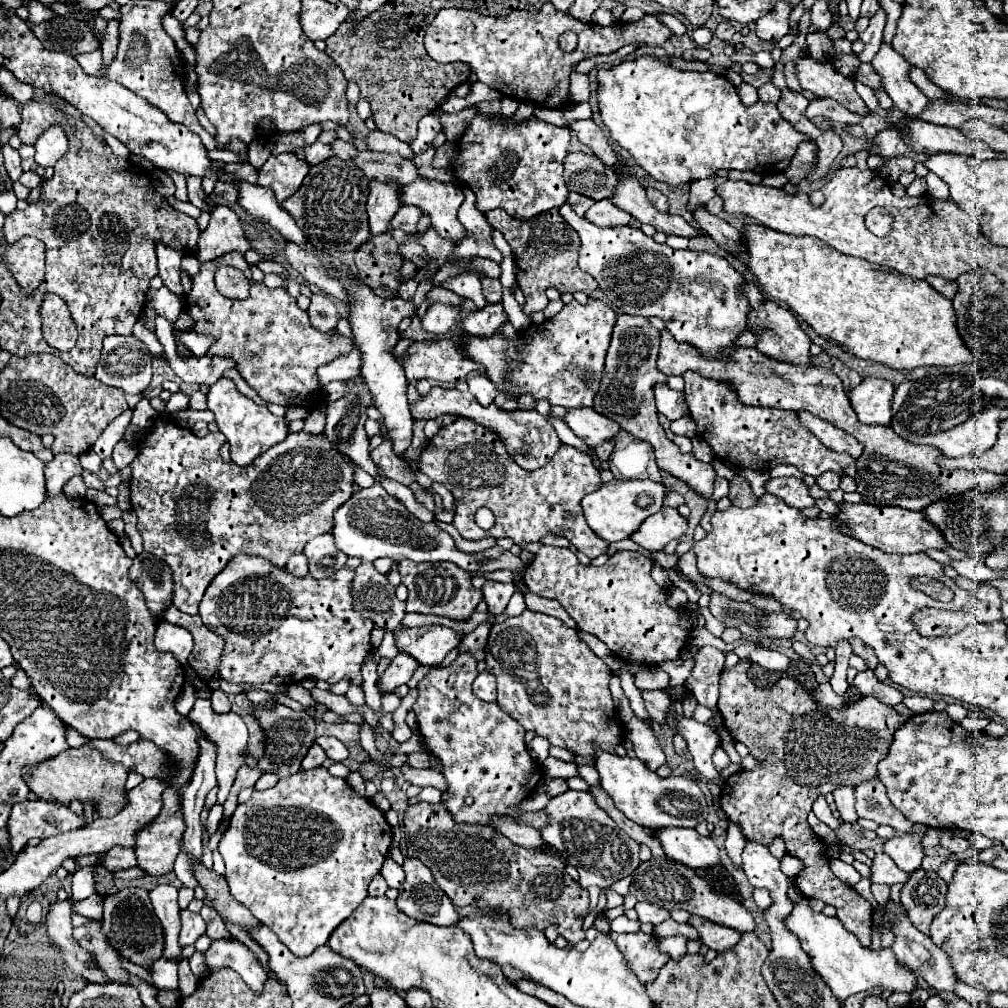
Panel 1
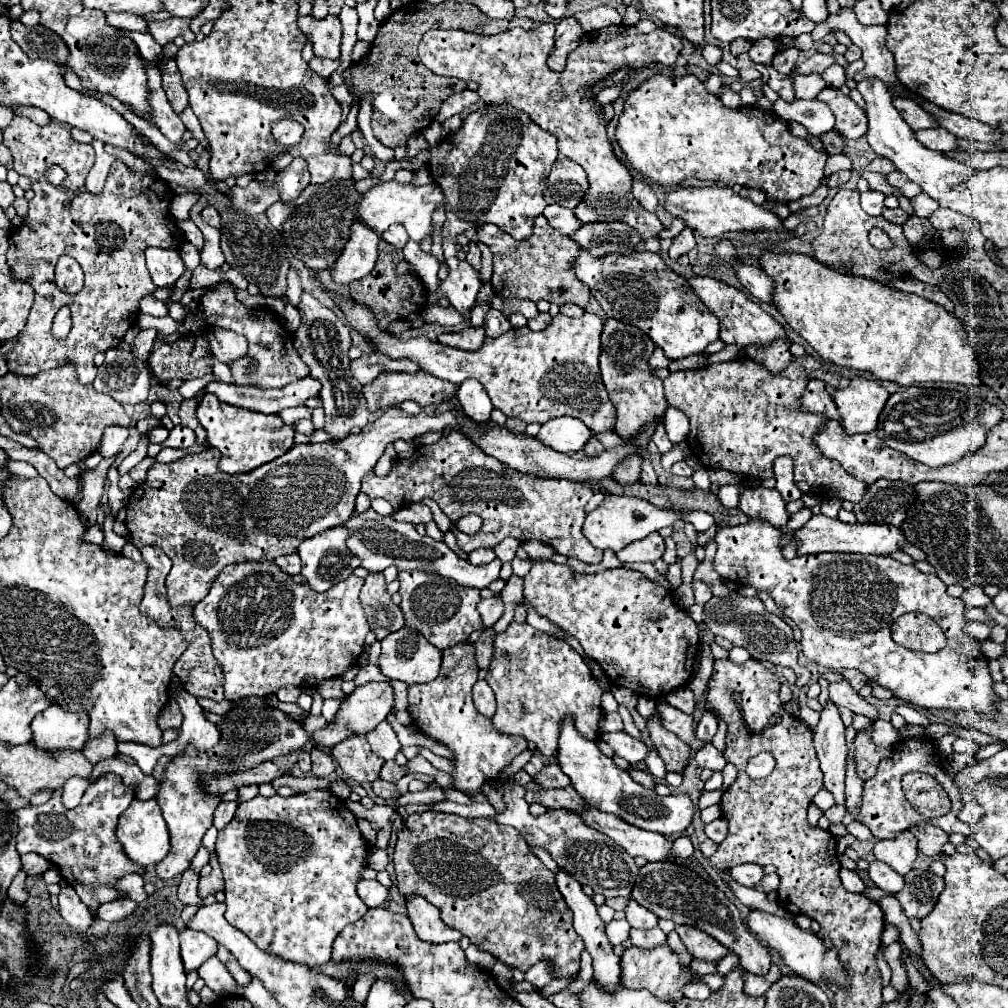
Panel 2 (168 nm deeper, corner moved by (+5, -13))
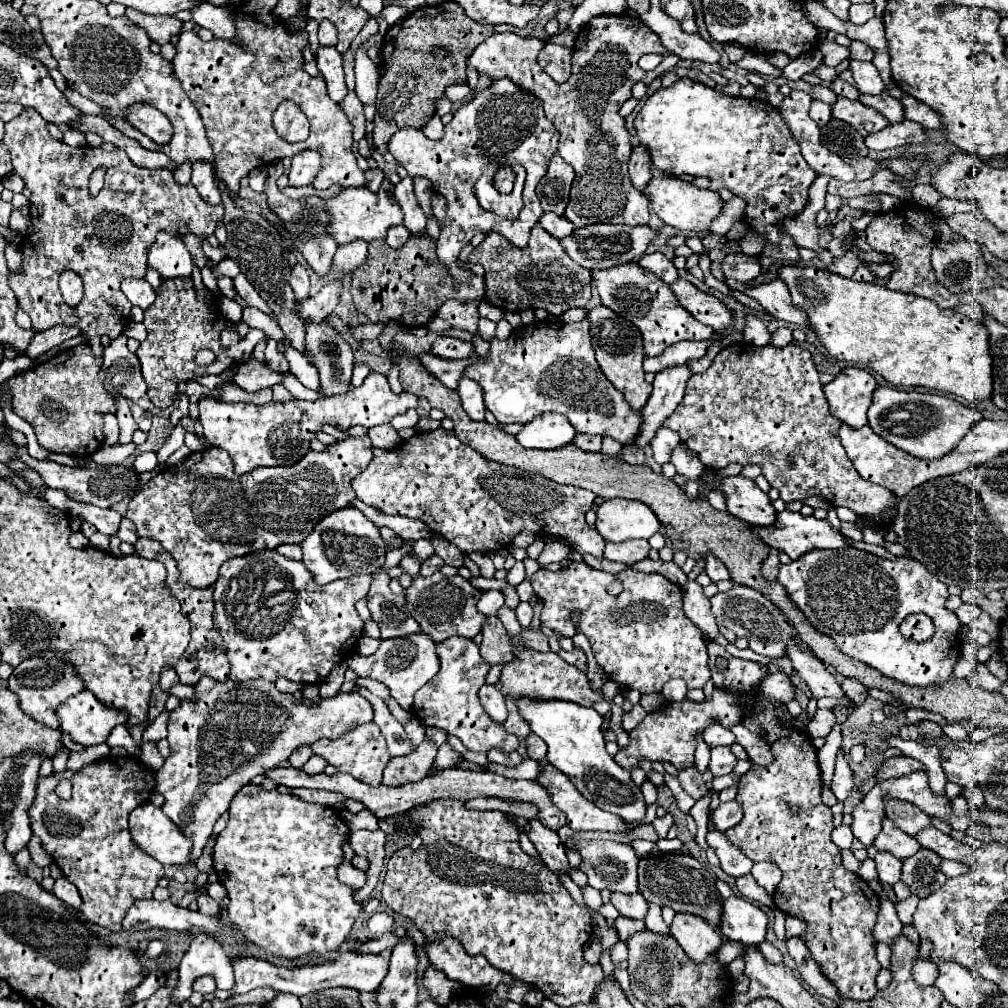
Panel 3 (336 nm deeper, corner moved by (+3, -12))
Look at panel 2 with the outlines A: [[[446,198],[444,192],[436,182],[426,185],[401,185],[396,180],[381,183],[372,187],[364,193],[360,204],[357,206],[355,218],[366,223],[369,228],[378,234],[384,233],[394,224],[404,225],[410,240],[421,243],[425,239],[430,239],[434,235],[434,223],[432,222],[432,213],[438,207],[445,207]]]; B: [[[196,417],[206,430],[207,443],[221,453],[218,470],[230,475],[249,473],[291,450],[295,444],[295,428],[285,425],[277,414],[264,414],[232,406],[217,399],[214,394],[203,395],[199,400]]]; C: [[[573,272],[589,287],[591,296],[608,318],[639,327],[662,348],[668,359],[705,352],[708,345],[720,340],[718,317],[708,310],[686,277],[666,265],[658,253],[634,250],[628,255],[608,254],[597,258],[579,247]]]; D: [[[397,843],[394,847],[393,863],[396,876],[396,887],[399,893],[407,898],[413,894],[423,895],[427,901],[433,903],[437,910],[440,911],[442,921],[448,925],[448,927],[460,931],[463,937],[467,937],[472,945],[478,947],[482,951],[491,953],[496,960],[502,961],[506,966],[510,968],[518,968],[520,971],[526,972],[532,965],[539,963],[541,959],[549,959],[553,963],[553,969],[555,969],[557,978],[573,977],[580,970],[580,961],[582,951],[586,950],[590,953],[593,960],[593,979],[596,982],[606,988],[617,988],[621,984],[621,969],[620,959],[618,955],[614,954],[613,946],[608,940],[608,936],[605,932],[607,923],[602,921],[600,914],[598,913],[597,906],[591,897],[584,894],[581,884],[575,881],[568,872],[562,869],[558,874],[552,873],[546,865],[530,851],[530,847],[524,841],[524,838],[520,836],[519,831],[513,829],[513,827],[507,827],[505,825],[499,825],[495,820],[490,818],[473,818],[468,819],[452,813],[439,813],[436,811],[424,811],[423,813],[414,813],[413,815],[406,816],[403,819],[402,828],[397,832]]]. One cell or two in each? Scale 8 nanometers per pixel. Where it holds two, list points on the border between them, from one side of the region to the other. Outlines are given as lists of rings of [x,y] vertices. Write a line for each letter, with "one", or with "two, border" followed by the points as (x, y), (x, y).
A: one
B: one
C: one
D: two, border (555, 875), (557, 889), (572, 913), (573, 929), (581, 939), (585, 949)

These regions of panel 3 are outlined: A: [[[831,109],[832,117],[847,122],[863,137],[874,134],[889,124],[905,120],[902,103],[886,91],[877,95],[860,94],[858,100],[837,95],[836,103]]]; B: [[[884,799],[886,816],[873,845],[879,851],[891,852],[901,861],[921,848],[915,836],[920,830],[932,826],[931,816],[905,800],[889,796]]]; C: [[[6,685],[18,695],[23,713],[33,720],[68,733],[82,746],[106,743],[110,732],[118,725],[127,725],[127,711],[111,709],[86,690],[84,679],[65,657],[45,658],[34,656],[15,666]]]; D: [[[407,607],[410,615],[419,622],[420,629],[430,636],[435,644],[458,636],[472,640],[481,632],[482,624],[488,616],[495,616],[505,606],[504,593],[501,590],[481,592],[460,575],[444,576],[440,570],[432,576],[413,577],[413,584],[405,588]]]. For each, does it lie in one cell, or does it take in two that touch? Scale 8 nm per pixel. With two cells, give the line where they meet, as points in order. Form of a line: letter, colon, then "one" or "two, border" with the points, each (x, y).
A: two, border (858, 99), (860, 102), (881, 113), (891, 123)
B: two, border (886, 817), (900, 828), (914, 837)
C: two, border (85, 689), (70, 695), (56, 709), (59, 728)
D: two, border (482, 592), (477, 599), (476, 606), (486, 617)

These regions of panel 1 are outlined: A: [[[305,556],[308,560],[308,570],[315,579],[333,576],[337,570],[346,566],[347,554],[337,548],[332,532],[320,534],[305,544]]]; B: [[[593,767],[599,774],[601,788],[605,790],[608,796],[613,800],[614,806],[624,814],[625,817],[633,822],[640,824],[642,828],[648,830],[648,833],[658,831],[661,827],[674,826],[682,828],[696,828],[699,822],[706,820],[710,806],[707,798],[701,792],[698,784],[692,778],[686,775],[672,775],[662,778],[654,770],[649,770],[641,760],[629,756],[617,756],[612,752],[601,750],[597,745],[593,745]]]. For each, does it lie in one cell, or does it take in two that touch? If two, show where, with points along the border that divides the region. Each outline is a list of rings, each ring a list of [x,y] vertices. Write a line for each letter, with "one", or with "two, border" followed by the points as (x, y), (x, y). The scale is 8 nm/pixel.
A: one
B: one

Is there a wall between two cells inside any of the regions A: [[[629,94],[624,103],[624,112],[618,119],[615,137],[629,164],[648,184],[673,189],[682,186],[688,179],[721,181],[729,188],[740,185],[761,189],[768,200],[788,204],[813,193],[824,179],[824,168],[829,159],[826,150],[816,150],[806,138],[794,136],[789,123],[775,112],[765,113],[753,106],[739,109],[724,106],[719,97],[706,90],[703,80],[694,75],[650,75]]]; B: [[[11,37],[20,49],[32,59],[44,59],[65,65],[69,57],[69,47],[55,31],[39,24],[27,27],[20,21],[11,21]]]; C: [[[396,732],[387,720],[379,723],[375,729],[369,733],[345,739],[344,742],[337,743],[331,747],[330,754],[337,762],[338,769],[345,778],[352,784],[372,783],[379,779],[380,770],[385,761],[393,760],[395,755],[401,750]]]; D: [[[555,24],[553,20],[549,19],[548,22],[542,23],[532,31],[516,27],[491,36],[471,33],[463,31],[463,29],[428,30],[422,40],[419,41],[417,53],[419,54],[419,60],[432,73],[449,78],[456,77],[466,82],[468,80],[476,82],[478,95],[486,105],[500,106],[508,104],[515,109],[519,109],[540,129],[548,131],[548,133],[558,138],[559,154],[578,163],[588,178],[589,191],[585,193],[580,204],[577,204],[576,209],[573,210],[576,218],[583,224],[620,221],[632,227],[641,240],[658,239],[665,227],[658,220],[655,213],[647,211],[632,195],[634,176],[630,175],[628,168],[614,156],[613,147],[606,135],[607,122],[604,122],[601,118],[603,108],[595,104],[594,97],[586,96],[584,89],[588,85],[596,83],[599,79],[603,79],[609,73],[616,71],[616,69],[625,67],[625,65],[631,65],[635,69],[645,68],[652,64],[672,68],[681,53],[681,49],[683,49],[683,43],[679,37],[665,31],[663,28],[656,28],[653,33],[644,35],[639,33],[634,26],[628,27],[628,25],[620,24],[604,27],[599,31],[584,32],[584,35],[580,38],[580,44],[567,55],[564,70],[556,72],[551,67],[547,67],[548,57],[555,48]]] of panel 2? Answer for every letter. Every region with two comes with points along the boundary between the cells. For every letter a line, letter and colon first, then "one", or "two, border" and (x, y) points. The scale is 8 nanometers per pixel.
A: one
B: one
C: two, border (365, 735), (365, 739), (372, 751), (384, 761)
D: one

